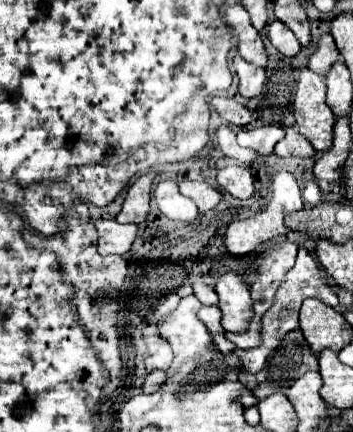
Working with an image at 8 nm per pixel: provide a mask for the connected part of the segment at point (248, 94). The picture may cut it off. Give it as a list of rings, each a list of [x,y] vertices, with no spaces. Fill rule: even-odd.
[[[241,56],[233,58],[235,72],[239,76],[239,94],[243,98],[255,98],[259,96],[263,84],[265,84],[265,68],[259,68]]]

